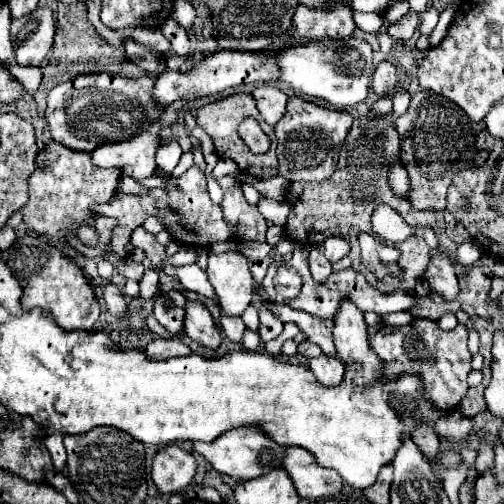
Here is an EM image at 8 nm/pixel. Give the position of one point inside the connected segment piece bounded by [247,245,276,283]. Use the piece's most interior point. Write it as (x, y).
(258, 269)

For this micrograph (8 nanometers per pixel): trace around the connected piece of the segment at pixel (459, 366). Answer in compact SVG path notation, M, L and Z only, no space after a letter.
M416 318L416 322L406 326L380 330L370 338L370 346L384 364L384 380L396 380L402 374L418 376L424 382L424 396L436 408L454 410L468 392L466 376L472 370L472 354L466 340L468 328L464 324L458 324L454 330L442 330L434 320Z

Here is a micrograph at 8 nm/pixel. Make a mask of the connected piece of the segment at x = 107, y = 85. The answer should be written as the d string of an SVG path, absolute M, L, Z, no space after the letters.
M104 72L76 76L58 84L48 92L46 120L50 134L56 142L80 152L92 152L104 142L124 142L134 134L142 134L166 110L166 106L152 102L152 86L154 78L148 74L132 80Z

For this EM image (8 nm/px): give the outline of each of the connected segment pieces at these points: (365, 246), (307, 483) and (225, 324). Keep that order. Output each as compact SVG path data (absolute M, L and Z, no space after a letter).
M360 234L360 250L362 250L362 262L378 279L388 274L386 262L396 262L400 258L400 250L394 244L388 244L372 234Z
M286 446L282 468L294 482L294 488L300 498L308 498L312 502L332 498L342 488L342 478L332 468L322 468L314 462L312 454L304 448Z
M220 310L220 326L222 326L224 334L226 334L232 342L240 342L240 340L242 340L242 334L244 334L244 330L246 330L242 318L238 318L238 316L236 316L236 318L228 318L222 310Z

